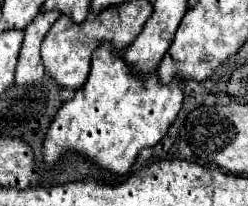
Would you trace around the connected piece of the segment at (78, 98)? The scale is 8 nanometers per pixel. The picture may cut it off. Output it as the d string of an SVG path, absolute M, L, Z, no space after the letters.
M100 44L92 54L92 70L86 84L76 90L72 100L62 104L50 124L44 140L44 164L52 166L64 152L74 150L112 174L126 174L142 148L162 140L182 108L182 82L174 78L170 84L160 84L156 76L158 68L150 76L138 76L120 54L112 52L110 44Z

